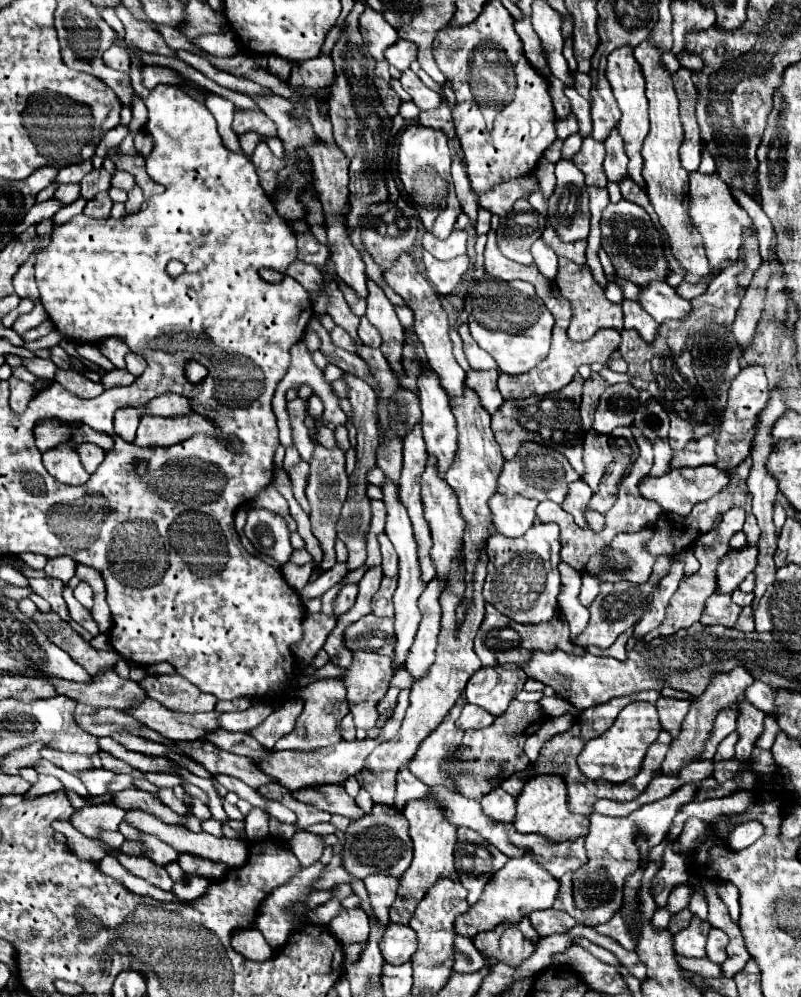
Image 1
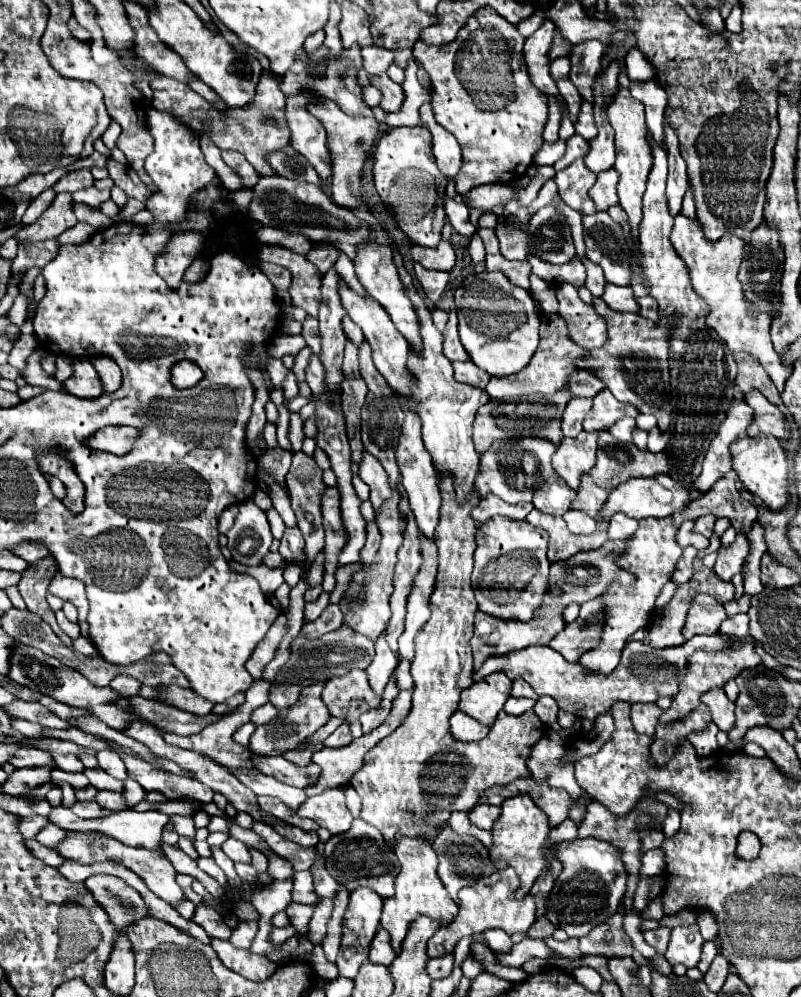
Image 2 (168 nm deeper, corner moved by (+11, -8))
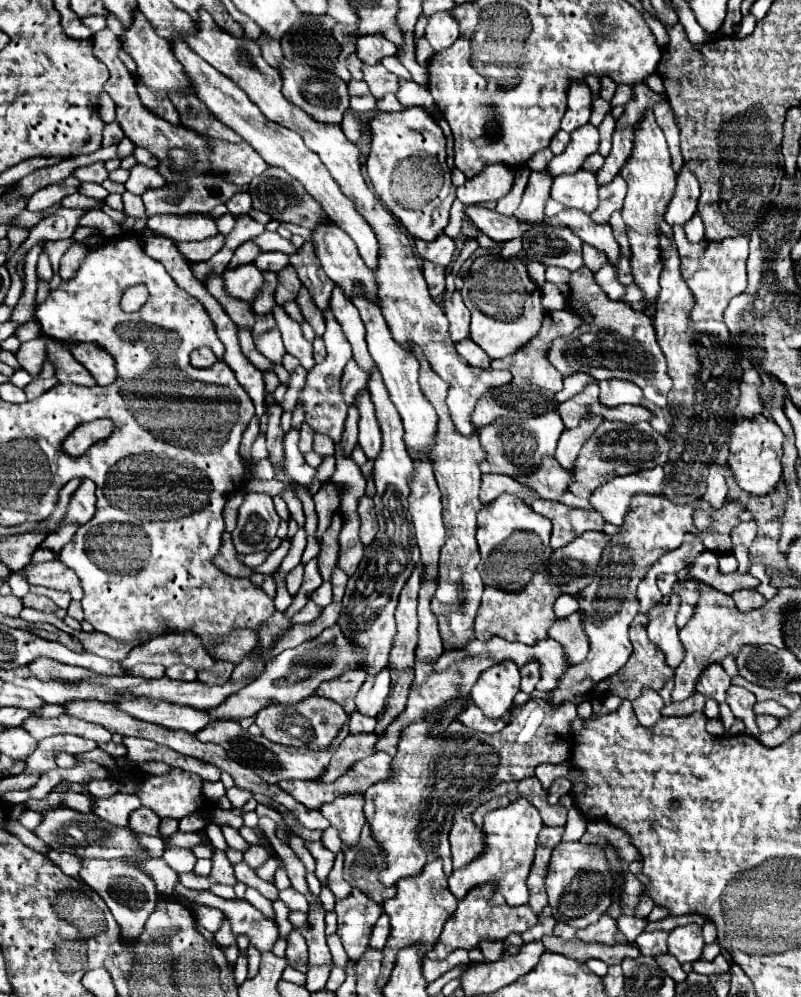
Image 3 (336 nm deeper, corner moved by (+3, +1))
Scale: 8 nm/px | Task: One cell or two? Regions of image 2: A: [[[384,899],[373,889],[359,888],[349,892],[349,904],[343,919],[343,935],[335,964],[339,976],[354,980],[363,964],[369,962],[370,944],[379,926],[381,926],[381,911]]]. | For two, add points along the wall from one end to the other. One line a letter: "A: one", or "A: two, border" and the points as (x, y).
A: one

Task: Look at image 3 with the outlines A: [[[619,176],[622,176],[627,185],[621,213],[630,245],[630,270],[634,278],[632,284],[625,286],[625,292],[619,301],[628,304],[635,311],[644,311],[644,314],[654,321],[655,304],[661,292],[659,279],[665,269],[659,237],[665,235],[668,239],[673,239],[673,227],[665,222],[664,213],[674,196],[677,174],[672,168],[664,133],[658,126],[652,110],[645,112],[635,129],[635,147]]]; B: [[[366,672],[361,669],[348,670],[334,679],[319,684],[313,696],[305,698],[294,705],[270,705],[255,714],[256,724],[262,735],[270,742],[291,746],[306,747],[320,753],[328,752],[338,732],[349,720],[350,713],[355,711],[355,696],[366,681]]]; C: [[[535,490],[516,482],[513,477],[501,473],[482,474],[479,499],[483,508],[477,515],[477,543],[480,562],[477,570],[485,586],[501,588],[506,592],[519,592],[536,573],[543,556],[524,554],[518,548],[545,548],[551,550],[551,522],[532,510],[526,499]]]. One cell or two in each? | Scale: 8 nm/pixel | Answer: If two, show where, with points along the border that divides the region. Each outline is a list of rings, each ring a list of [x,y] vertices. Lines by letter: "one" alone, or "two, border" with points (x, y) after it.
A: two, border (633, 282), (642, 293), (641, 304), (643, 310)
B: two, border (315, 694), (330, 699), (349, 713)
C: two, border (525, 501), (518, 495), (505, 492), (483, 505)

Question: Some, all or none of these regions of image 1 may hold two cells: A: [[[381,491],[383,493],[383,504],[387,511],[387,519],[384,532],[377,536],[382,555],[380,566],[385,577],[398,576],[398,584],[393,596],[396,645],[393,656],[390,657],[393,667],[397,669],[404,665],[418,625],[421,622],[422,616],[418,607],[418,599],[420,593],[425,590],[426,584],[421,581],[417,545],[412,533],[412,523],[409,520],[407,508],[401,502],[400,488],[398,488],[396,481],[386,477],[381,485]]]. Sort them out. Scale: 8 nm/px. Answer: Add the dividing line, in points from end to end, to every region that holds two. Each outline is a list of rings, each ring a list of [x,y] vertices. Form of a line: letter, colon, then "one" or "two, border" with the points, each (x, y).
A: two, border (384, 531), (397, 555), (398, 575)

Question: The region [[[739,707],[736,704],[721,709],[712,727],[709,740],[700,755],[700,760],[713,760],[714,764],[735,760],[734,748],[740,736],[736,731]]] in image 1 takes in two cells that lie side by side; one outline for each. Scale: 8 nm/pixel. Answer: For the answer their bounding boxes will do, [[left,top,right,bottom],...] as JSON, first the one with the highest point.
[[700,704,739,760],[712,731,740,764]]

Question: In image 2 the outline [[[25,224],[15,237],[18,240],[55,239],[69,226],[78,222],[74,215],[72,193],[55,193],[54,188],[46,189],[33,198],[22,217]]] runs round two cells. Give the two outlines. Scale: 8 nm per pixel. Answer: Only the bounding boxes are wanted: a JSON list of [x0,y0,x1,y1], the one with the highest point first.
[[22,188,57,225],[15,191,78,241]]

